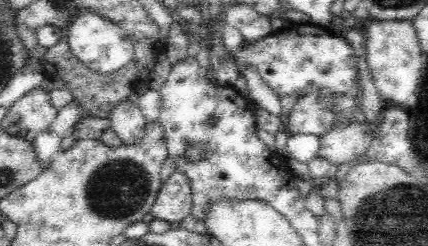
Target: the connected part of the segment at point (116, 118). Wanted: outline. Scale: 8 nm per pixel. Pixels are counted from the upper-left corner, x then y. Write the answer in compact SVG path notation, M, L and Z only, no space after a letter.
M129 100L117 104L109 116L111 129L121 139L123 145L135 144L145 134L145 117L142 115L137 103Z

